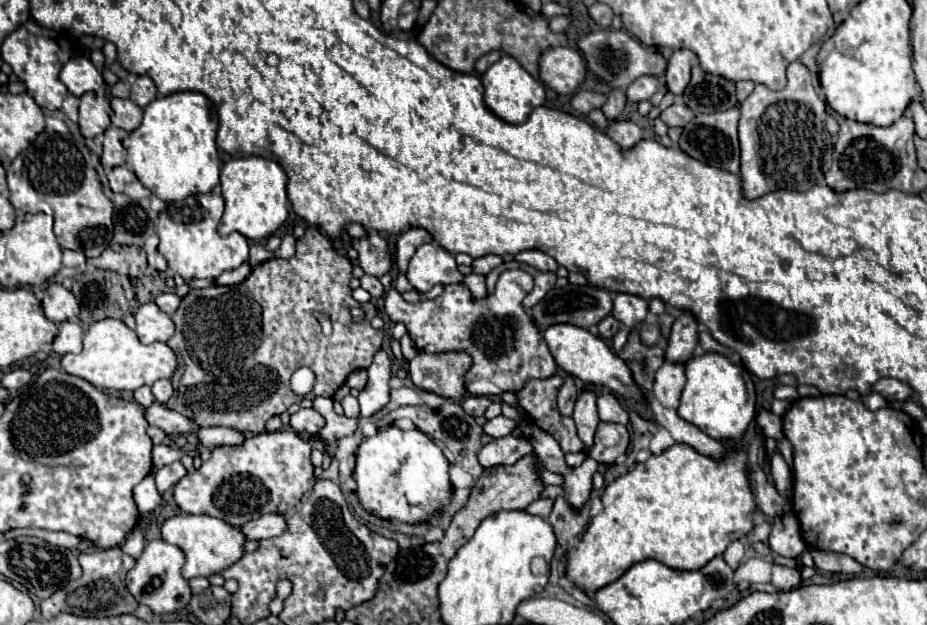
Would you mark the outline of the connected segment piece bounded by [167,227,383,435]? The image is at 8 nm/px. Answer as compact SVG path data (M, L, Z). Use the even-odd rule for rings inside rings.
M309 227L305 231L305 235L301 239L297 239L297 253L291 257L291 259L271 259L271 261L265 261L257 267L253 267L253 271L249 273L249 277L239 283L239 285L229 285L229 287L221 287L221 285L211 285L209 289L193 289L189 291L183 299L181 299L181 305L177 307L177 311L171 315L173 323L175 323L175 335L167 341L167 345L177 351L185 363L185 373L181 377L181 383L179 383L179 401L177 401L177 407L175 411L183 413L185 417L193 419L197 425L203 425L203 427L213 427L213 425L223 425L223 427L233 427L233 429L239 429L243 433L253 433L253 435L259 435L265 431L265 421L273 415L281 415L283 411L289 409L291 403L301 403L301 395L295 395L291 391L291 385L289 385L289 379L291 379L291 373L295 373L299 367L309 367L313 373L315 373L315 387L305 395L307 399L315 399L315 397L333 397L333 393L347 381L347 377L357 371L357 369L367 369L373 361L373 355L375 355L375 349L381 347L381 341L383 341L383 329L373 329L371 327L371 319L375 317L375 307L371 303L357 303L353 297L351 297L351 289L349 289L349 281L351 281L351 261L345 257L345 255L339 255L337 249L333 249L331 241L317 229L317 227ZM351 307L363 307L367 311L367 317L363 323L353 323L351 321L351 329L349 329L349 309ZM315 313L325 313L329 315L331 323L333 323L333 333L327 337L323 335L321 331L321 323L319 319L315 317Z

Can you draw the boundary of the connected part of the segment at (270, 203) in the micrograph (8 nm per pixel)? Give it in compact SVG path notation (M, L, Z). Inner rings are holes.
M255 155L227 161L221 169L221 189L225 199L225 213L219 223L219 233L223 237L237 231L247 239L261 241L271 237L289 215L287 175L275 161Z

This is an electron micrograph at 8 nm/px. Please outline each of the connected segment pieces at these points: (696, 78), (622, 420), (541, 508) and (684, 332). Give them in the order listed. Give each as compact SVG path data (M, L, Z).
M705 71L691 77L691 83L683 93L683 101L695 115L715 113L739 105L735 83L725 77L709 75Z
M605 391L597 397L597 409L601 421L611 421L621 425L627 425L629 422L629 413L621 407L619 399L611 391Z
M537 499L537 501L533 501L525 511L527 511L529 515L547 517L547 515L549 515L549 511L551 511L551 505L553 505L553 501L551 501L551 499Z
M683 313L671 329L671 337L665 349L665 361L669 363L687 363L687 357L693 357L697 345L697 321L691 313Z

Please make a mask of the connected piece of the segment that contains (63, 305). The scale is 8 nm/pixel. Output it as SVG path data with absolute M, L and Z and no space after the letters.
M51 283L43 297L43 311L45 317L53 323L75 321L79 317L79 303L71 291L67 291L59 283Z

